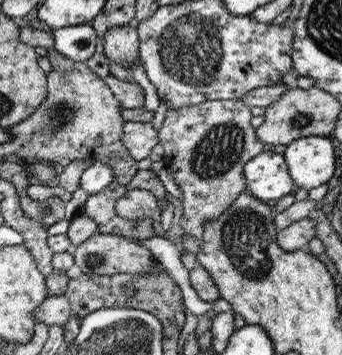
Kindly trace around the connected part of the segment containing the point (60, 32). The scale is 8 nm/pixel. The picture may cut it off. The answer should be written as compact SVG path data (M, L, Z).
M89 24L60 27L54 29L52 35L51 48L64 58L86 62L94 54L97 33Z

